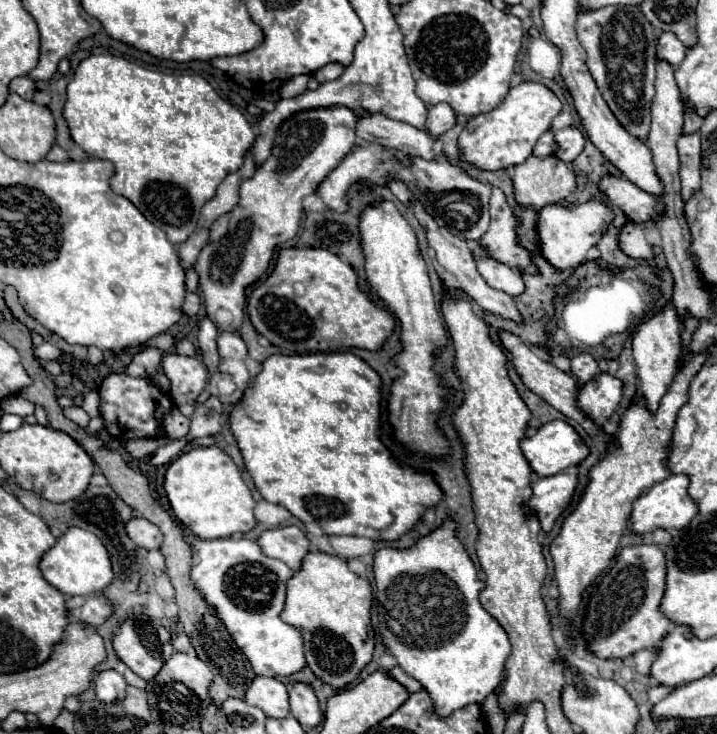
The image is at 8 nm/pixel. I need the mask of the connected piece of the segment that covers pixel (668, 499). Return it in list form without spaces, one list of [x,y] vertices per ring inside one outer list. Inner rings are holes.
[[[673,474],[663,482],[657,482],[645,496],[637,498],[631,514],[631,530],[637,534],[647,534],[657,528],[685,528],[691,518],[699,512],[697,502],[689,496],[689,478],[687,474]]]

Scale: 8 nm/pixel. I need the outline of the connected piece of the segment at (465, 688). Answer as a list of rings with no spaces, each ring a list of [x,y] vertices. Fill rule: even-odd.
[[[447,520],[441,528],[421,538],[409,550],[383,548],[375,552],[375,588],[377,604],[375,612],[379,618],[381,634],[385,646],[397,658],[399,666],[413,678],[417,678],[423,688],[431,694],[435,708],[441,716],[449,716],[457,708],[467,704],[481,704],[501,682],[505,660],[511,654],[511,642],[503,626],[481,606],[479,592],[483,590],[483,580],[477,568],[467,556],[463,544],[455,538],[457,524]]]

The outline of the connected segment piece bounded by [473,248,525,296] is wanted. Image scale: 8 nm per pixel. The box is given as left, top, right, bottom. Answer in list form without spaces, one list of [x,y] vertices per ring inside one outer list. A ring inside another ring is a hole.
[[[475,248],[473,252],[477,260],[477,270],[491,288],[503,290],[509,296],[521,296],[525,292],[525,282],[517,270],[511,270],[509,266],[495,262],[493,258],[487,258],[481,248]]]

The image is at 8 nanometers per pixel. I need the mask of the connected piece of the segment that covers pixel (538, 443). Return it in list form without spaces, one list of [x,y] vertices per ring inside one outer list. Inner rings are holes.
[[[565,420],[543,424],[535,436],[521,442],[521,450],[539,476],[553,476],[587,458],[589,446]]]

